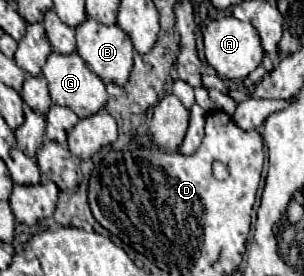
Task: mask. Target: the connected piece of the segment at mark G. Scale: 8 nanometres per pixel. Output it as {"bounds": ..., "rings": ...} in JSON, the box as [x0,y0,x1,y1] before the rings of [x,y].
{"bounds":[44,53,108,119],"rings":[[[52,53],[44,65],[44,77],[48,81],[52,101],[56,105],[72,109],[80,119],[98,113],[100,109],[104,109],[104,105],[108,101],[108,93],[106,93],[102,79],[88,69],[88,65],[80,59],[78,53],[70,53],[70,55]]]}

